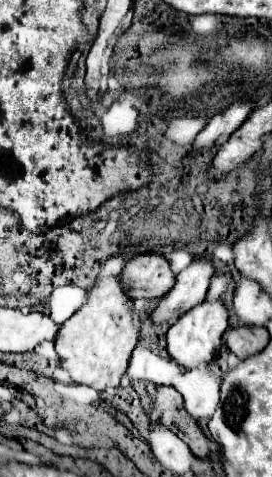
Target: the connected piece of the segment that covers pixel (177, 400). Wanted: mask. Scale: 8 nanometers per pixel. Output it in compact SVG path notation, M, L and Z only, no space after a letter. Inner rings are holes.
M158 387L156 407L162 411L160 423L178 433L196 457L204 459L210 455L210 439L202 433L198 421L188 415L184 409L184 399L174 387Z

